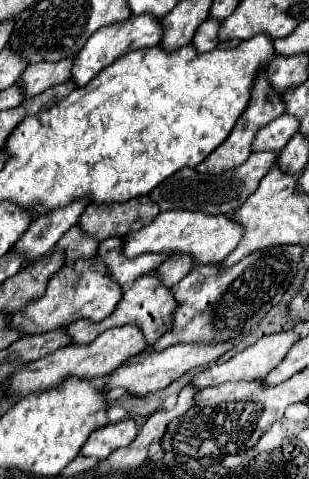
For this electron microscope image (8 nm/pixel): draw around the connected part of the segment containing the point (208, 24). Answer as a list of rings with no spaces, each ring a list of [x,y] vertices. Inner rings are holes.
[[[208,18],[196,32],[192,44],[196,46],[198,52],[208,52],[214,50],[218,44],[218,28],[220,28],[220,20],[216,18]]]

